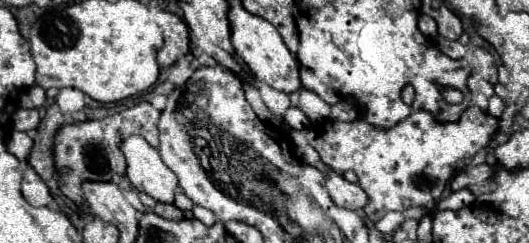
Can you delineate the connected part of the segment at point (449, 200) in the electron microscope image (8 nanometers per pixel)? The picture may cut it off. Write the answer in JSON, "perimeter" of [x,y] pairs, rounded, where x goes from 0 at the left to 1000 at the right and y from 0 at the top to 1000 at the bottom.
{"perimeter":[[[864,782],[864,790],[856,790],[853,807],[845,807],[845,815],[830,823],[822,864],[871,864],[871,856],[879,856],[879,848],[894,840],[894,831],[898,831],[898,807],[894,807],[890,790]]]}

